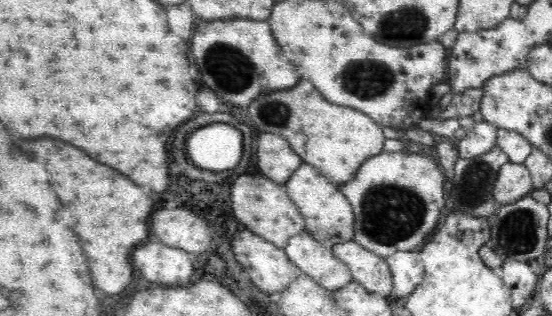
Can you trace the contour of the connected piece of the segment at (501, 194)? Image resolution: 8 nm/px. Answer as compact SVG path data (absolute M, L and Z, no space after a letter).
M509 161L499 168L491 195L499 205L509 205L530 195L533 189L531 174L524 164Z

